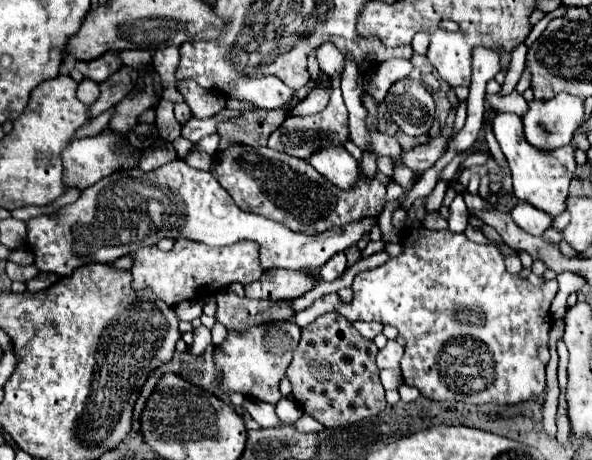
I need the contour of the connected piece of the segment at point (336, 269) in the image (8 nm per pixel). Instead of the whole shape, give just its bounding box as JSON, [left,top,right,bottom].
[321,254,347,282]

